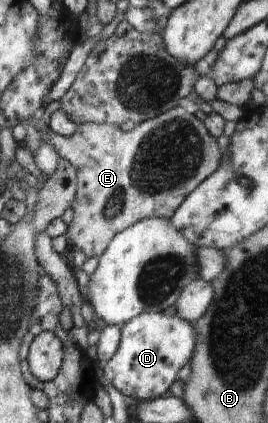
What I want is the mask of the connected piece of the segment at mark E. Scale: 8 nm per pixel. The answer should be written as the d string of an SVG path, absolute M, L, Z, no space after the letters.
M180 106L173 107L173 109L169 109L156 117L147 119L146 121L135 125L127 132L125 132L118 124L111 124L110 122L102 122L101 124L84 122L78 125L79 128L70 136L61 136L50 129L44 135L44 141L56 150L58 156L69 161L78 174L77 190L70 207L72 208L72 211L74 211L74 215L67 227L66 237L76 250L80 250L86 255L87 259L90 257L100 257L108 247L112 237L117 233L124 231L127 227L130 227L134 222L149 218L150 216L157 218L171 218L176 209L180 207L180 204L188 197L188 194L193 189L196 189L196 187L198 187L198 185L200 185L207 177L210 177L221 164L222 153L220 147L218 147L217 138L206 129L203 122L196 118L194 114L188 113L188 111Z

